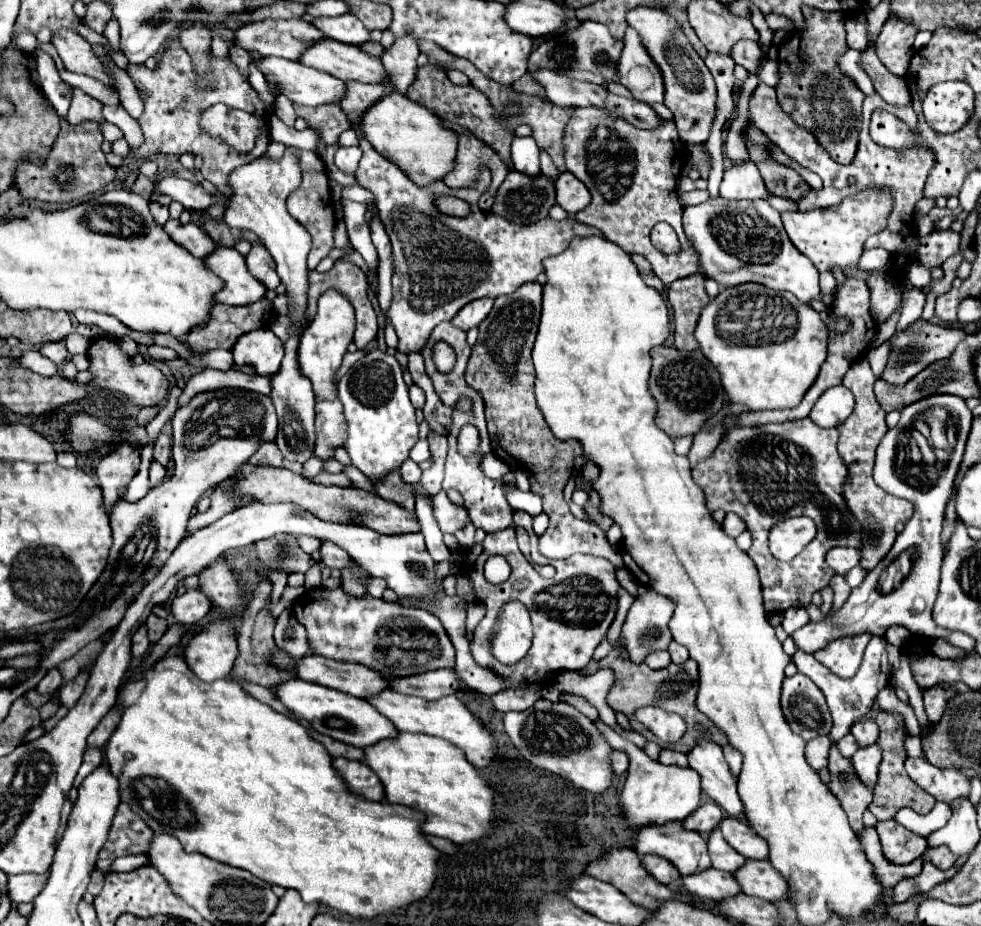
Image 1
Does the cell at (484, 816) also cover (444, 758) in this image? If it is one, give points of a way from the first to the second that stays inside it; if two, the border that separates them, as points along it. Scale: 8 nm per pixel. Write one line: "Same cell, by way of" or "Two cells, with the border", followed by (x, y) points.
Same cell, by way of (482, 814)

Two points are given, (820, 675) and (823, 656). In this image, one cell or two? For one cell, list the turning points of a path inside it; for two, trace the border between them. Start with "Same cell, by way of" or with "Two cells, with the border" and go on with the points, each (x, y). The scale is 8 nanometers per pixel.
Two cells, with the border (814, 655), (814, 658), (820, 664), (826, 666), (835, 675), (852, 677), (860, 669), (866, 646), (870, 643), (873, 636)

